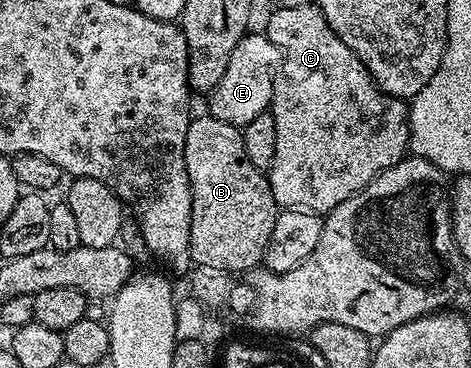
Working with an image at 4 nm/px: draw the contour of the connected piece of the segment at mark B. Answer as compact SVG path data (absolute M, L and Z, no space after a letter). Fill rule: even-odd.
M208 115L194 116L187 127L185 166L193 196L191 199L193 261L219 267L223 272L232 275L241 275L258 268L265 256L267 239L271 239L271 230L275 227L279 207L275 203L275 195L271 195L268 176L257 169L255 163L251 163L251 159L247 159L241 129L231 123L223 123L223 119L215 119Z

